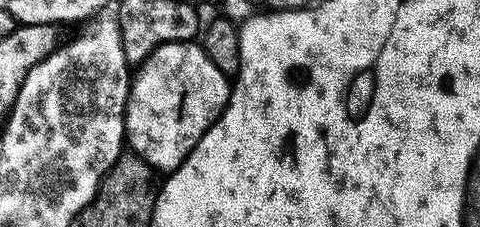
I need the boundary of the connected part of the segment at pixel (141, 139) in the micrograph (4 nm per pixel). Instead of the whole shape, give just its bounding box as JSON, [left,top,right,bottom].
[125,41,232,172]

